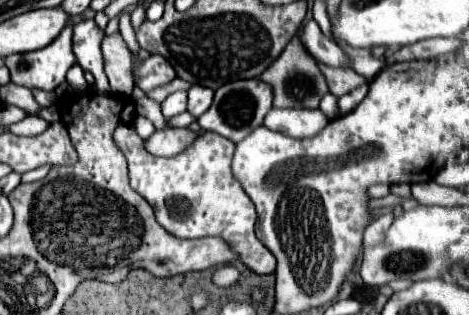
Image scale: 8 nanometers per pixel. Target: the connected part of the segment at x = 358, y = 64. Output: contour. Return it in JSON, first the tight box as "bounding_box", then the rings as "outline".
{"bounding_box":[342,45,384,81],"outline":[[[342,45],[342,49],[350,55],[352,59],[352,67],[356,73],[364,75],[368,81],[372,81],[376,77],[376,73],[384,67],[382,59],[372,59],[370,51],[362,51],[362,49],[346,49],[346,45]]]}

